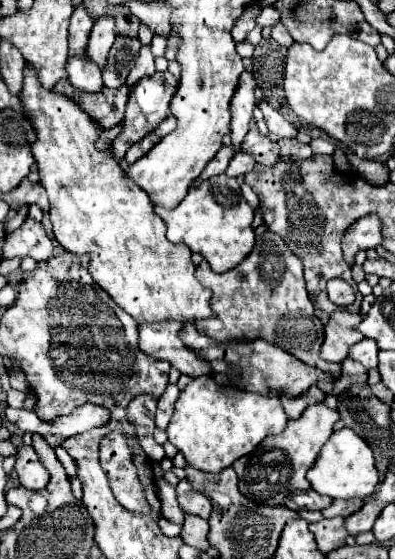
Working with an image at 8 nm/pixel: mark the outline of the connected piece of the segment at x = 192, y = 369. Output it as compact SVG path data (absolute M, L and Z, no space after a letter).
M166 321L166 323L144 323L140 329L140 349L158 361L168 361L172 367L176 367L180 373L190 377L210 375L212 367L200 359L196 353L186 349L182 341L178 339L178 333L182 331L182 323Z

